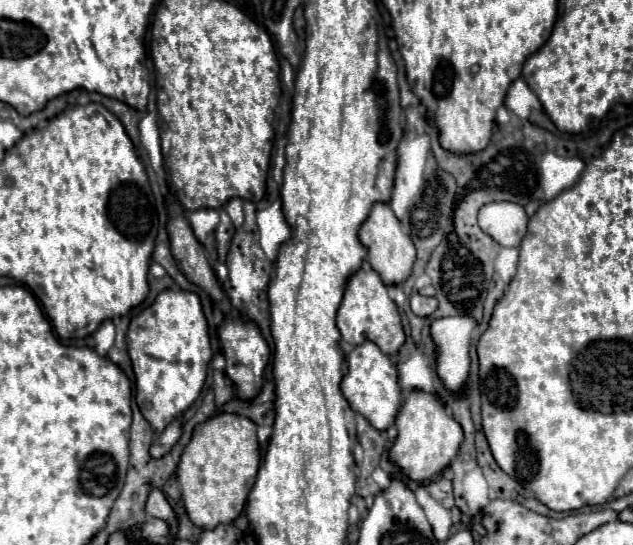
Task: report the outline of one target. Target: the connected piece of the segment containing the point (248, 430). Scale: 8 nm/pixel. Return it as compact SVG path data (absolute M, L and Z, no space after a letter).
M216 413L216 415L208 417L204 423L196 425L192 439L188 441L188 445L184 447L184 451L180 455L180 463L178 463L178 471L176 471L180 489L182 489L182 501L184 501L190 521L202 529L214 529L222 523L232 523L242 513L246 497L256 481L260 457L262 457L262 451L260 451L254 421L250 421L242 415L236 415L236 413Z

